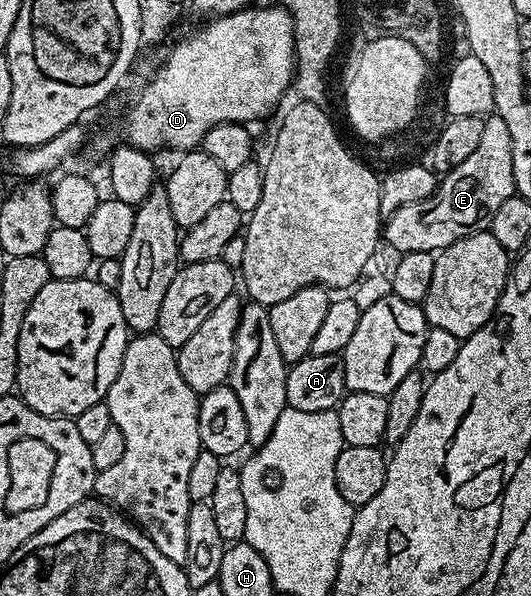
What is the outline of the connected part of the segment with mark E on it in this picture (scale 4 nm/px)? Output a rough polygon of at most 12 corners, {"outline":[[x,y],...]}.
{"outline":[[505,119],[485,120],[477,151],[432,197],[389,214],[399,255],[438,254],[484,232],[514,196]]}

